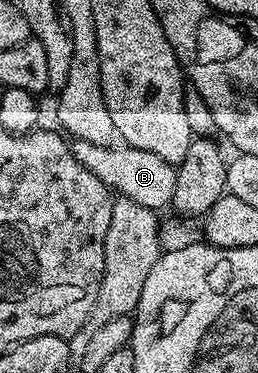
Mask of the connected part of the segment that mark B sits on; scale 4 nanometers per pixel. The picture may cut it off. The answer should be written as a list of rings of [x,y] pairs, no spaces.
[[[74,141],[72,148],[78,162],[88,167],[88,171],[96,175],[96,179],[100,179],[100,183],[104,183],[111,191],[117,191],[121,196],[132,199],[132,203],[140,203],[142,207],[155,211],[162,211],[162,208],[170,205],[178,170],[164,159],[160,159],[160,155],[152,155],[152,151],[140,151],[129,147],[118,149],[119,147],[83,141]]]

